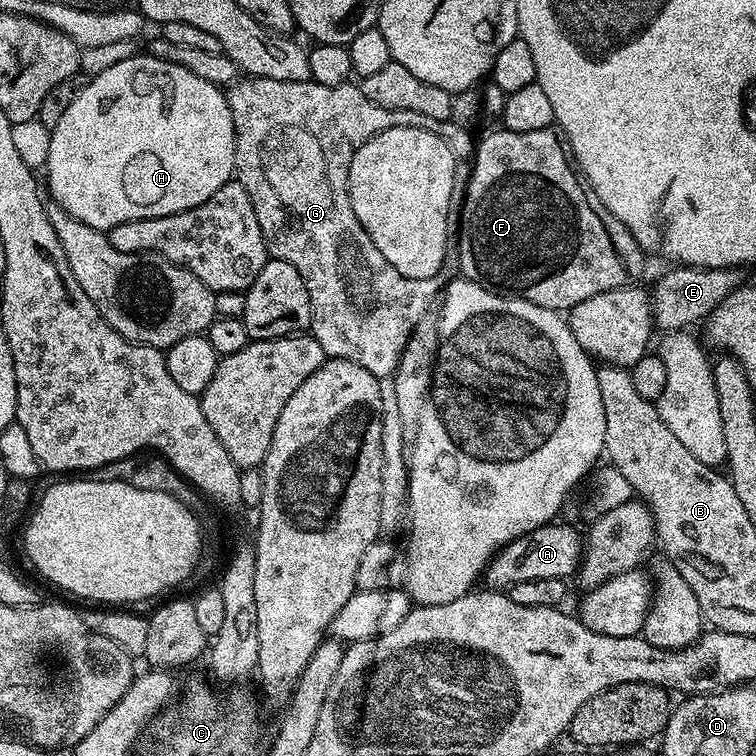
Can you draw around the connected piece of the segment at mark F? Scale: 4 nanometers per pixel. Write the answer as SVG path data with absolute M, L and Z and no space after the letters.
M501 127L499 131L482 137L474 148L472 175L469 176L468 186L462 193L464 205L460 208L459 275L465 280L473 280L475 284L480 284L483 288L490 288L526 302L534 302L534 306L549 308L561 314L567 313L580 302L586 302L588 298L594 298L596 294L602 294L606 290L635 285L639 281L636 279L644 272L646 254L638 246L634 234L630 234L630 230L626 230L626 226L622 226L622 222L618 222L618 218L614 218L614 214L610 214L610 210L606 210L606 206L602 206L598 194L594 194L592 187L582 179L576 157L562 139L561 133L552 128L530 132L511 132L508 128Z

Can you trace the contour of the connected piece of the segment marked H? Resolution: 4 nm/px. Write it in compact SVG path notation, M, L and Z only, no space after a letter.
M137 54L117 65L110 66L108 70L91 77L84 89L73 95L66 114L62 114L58 126L50 129L50 154L46 165L48 172L48 188L52 191L51 199L60 207L66 209L78 222L95 228L97 232L107 234L116 227L122 226L135 220L154 220L159 216L174 216L179 212L188 212L191 208L197 208L212 199L212 195L220 189L223 184L233 179L238 155L238 141L234 130L234 118L230 114L228 97L217 85L206 82L203 78L180 64L168 60L161 60L151 54Z

